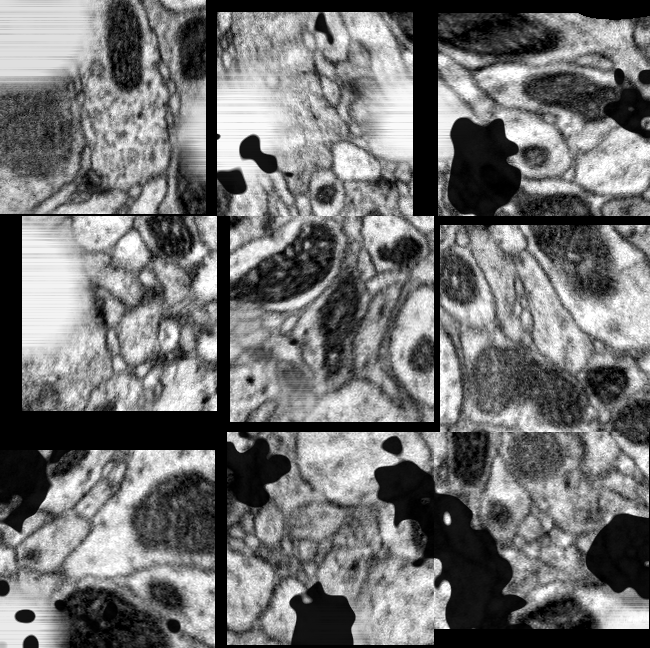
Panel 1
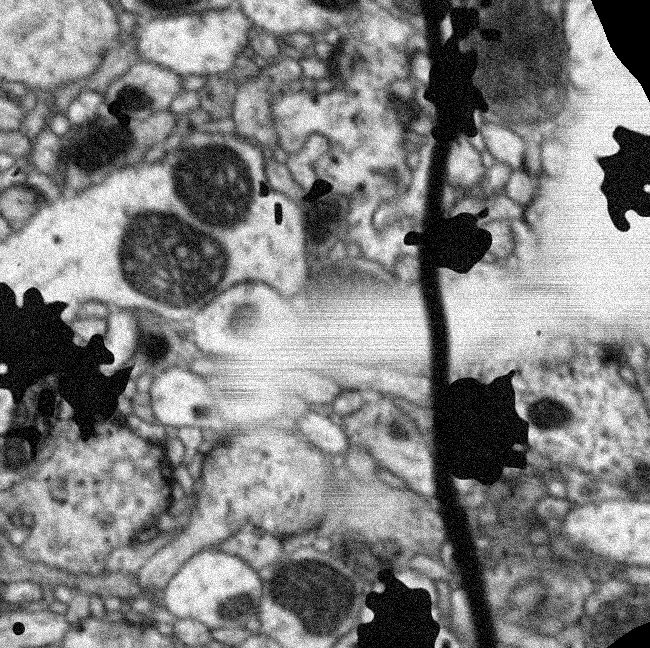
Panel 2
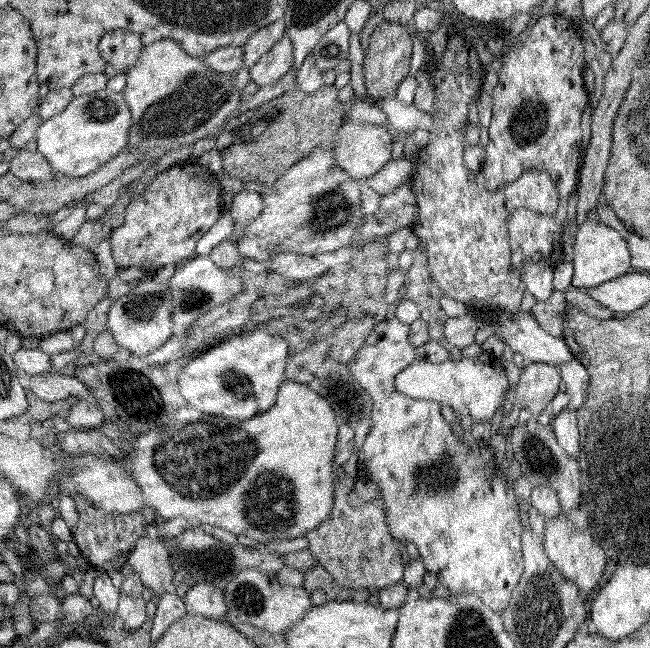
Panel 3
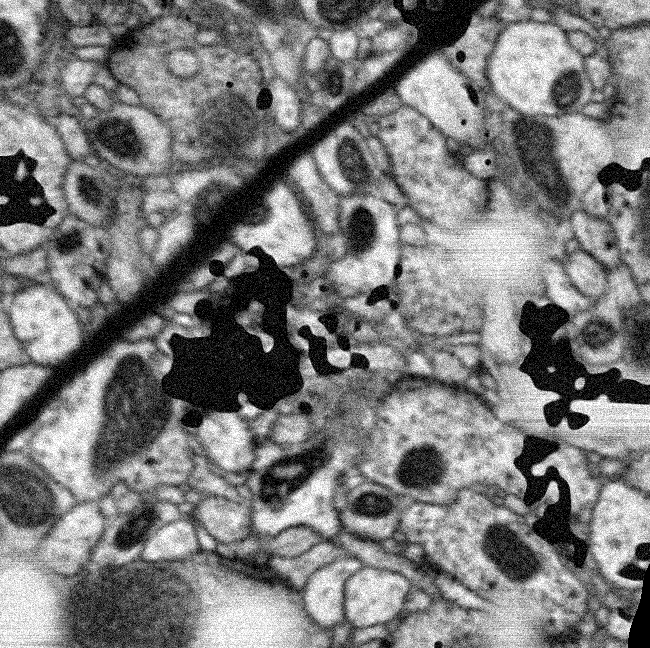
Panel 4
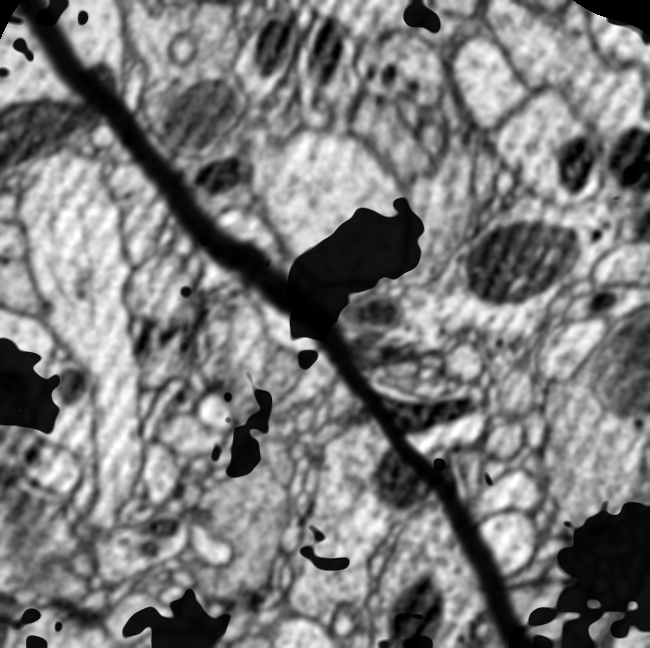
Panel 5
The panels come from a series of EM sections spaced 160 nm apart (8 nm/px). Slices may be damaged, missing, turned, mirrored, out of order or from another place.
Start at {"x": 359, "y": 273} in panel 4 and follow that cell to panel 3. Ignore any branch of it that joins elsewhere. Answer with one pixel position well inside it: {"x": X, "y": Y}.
{"x": 201, "y": 284}

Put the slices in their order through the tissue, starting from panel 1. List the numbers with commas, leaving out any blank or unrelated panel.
1, 5, 4, 3, 2

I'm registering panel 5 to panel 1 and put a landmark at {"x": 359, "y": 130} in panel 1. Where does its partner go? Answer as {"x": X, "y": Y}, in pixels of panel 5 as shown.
{"x": 180, "y": 451}

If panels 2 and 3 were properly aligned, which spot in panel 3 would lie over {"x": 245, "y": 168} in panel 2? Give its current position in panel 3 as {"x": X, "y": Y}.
{"x": 310, "y": 503}

